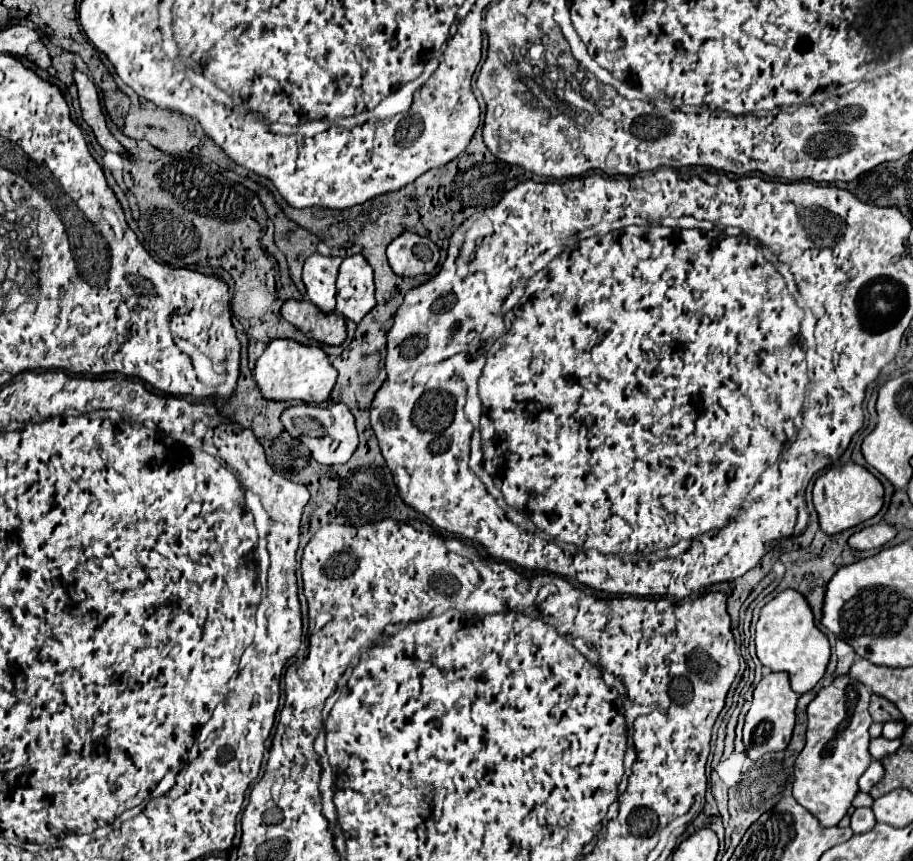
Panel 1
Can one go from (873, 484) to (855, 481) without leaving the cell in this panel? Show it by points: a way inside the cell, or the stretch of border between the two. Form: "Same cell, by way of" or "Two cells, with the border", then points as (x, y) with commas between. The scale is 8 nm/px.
Same cell, by way of (863, 486)

